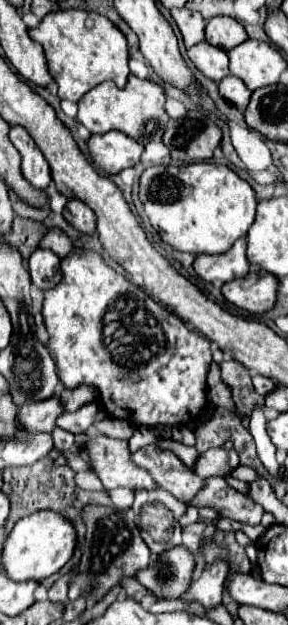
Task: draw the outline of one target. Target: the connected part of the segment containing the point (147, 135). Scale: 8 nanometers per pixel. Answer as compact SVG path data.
M128 76L128 84L118 90L116 84L102 82L92 88L78 104L78 122L88 128L90 134L104 134L110 130L120 130L126 136L138 140L140 144L148 144L150 140L160 142L162 132L168 124L168 114L164 112L164 90L160 84L150 80L140 80L136 76Z

